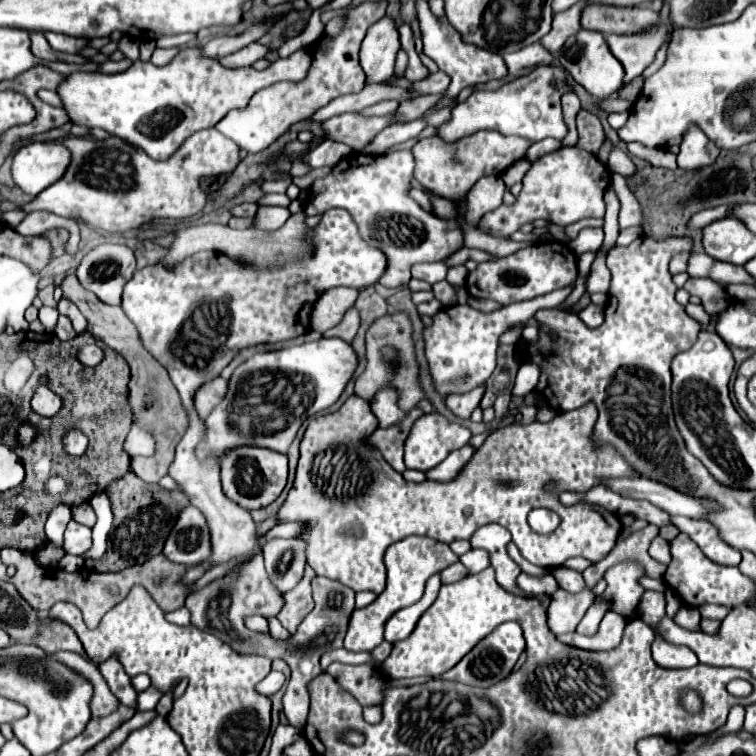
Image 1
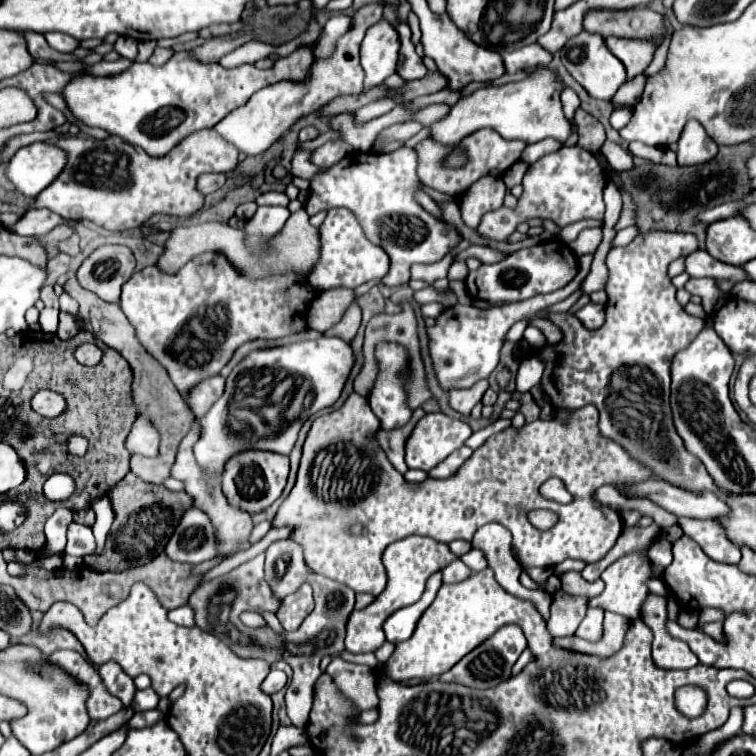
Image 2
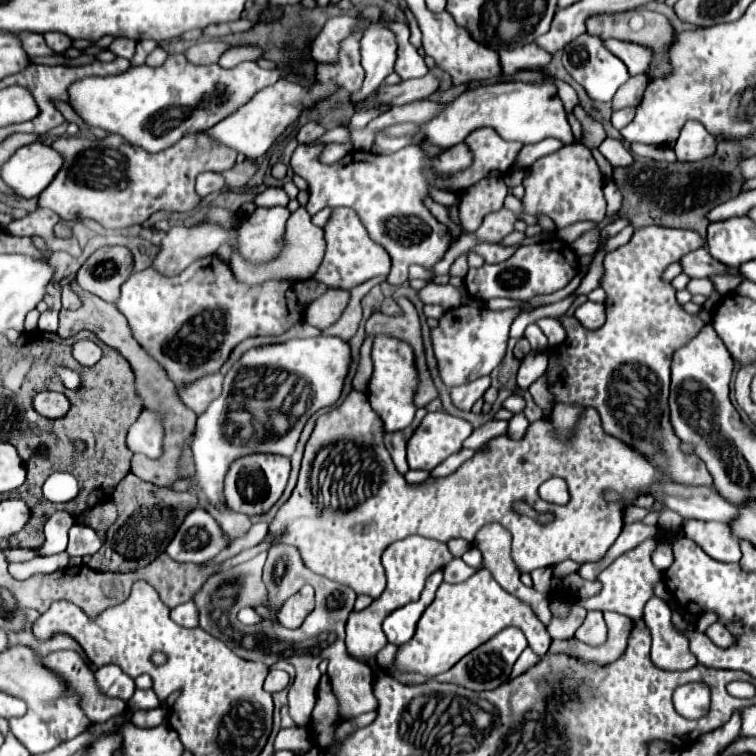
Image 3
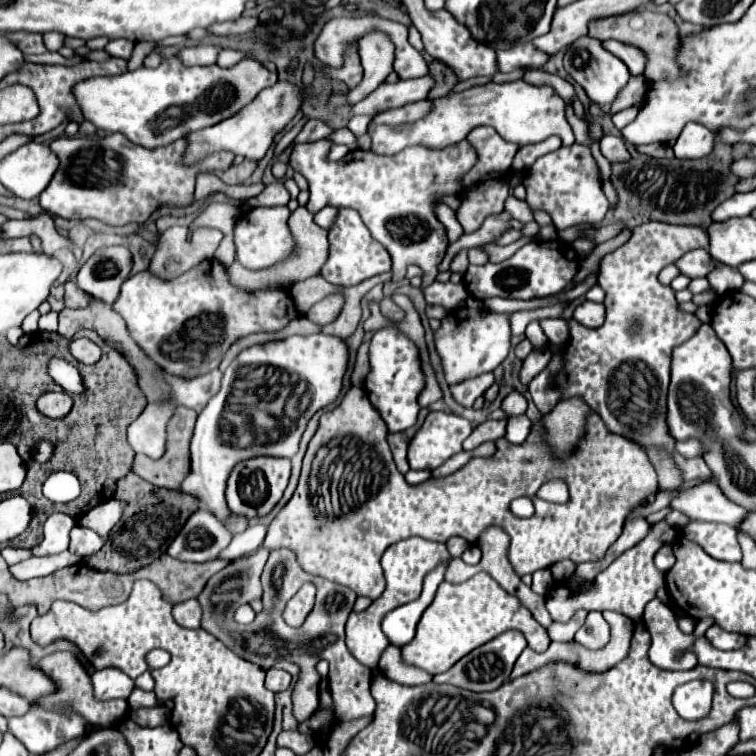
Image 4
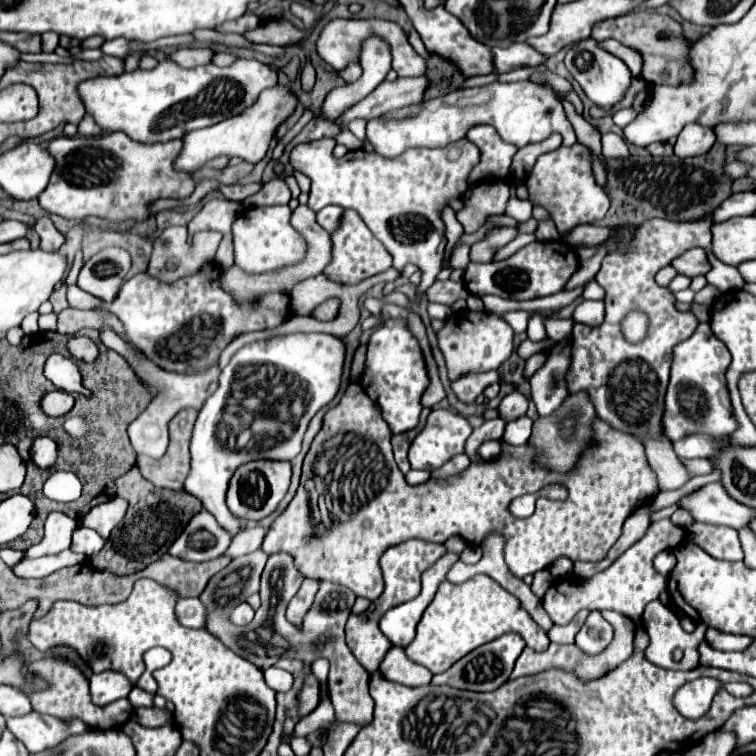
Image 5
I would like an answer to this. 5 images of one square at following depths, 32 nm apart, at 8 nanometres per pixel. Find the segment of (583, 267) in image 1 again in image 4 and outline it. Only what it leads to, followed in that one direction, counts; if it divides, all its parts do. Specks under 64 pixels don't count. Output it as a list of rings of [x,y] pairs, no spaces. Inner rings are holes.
[[[486,308],[450,310],[450,314],[442,320],[442,326],[434,332],[434,338],[436,338],[436,350],[442,356],[444,374],[446,374],[446,380],[450,386],[456,382],[462,382],[466,378],[496,370],[500,366],[500,362],[506,360],[506,356],[512,348],[510,346],[512,330],[510,330],[508,316],[488,312]]]

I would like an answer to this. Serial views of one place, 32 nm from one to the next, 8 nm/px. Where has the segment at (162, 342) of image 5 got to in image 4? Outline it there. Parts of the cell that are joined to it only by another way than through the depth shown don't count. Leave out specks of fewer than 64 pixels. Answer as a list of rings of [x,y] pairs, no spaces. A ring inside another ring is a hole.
[[[204,260],[200,266],[174,280],[162,280],[148,270],[138,272],[122,284],[120,296],[112,304],[112,310],[122,316],[128,334],[146,352],[146,356],[174,376],[198,376],[210,372],[212,368],[218,368],[222,354],[234,340],[252,332],[274,332],[294,320],[294,306],[288,290],[260,290],[244,294],[228,284],[226,268],[218,260]]]

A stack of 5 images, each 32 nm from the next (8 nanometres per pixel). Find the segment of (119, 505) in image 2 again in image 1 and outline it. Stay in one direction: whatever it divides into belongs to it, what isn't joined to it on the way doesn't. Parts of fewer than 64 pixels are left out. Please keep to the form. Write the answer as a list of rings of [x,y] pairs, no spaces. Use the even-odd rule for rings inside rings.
[[[132,472],[112,482],[106,494],[112,502],[114,524],[108,534],[106,554],[98,560],[88,560],[88,570],[94,570],[94,572],[124,570],[132,564],[144,564],[144,560],[160,554],[164,548],[164,540],[168,538],[168,532],[176,524],[176,516],[180,514],[182,508],[190,504],[184,492],[180,490],[170,492],[158,484],[146,484],[144,480],[136,478]]]

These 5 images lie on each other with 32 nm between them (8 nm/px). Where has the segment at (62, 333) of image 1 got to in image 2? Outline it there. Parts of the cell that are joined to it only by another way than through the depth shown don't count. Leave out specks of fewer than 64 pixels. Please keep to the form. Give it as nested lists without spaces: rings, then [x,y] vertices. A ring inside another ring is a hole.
[[[62,312],[62,316],[59,317],[58,324],[58,338],[62,338],[62,340],[68,340],[68,338],[72,338],[72,336],[76,336],[76,332],[80,330],[80,326],[78,326],[78,320],[80,320],[80,314],[68,314],[68,312]]]

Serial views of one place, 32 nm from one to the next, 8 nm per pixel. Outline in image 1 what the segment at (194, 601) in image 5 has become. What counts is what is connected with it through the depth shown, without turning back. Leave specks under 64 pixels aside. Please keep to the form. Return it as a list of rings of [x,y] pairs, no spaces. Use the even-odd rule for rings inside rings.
[[[178,608],[178,610],[174,610],[174,612],[168,612],[166,614],[166,620],[168,622],[172,622],[172,624],[178,624],[178,626],[190,626],[192,622],[190,622],[190,612],[188,612],[188,608]]]

